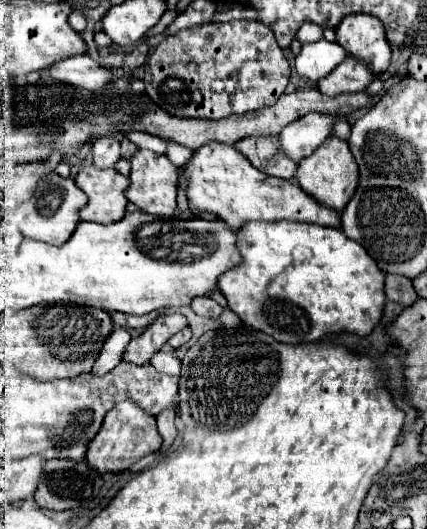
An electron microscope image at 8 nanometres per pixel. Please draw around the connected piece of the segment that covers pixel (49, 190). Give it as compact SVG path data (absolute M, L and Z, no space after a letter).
M52 173L50 177L46 177L34 197L26 203L22 203L16 211L16 225L20 229L20 233L26 239L34 239L34 241L44 241L50 245L62 245L64 241L68 241L68 237L72 237L76 225L80 223L80 209L88 203L88 197L84 197L84 191L76 187L76 183L72 179L64 179L56 173Z

